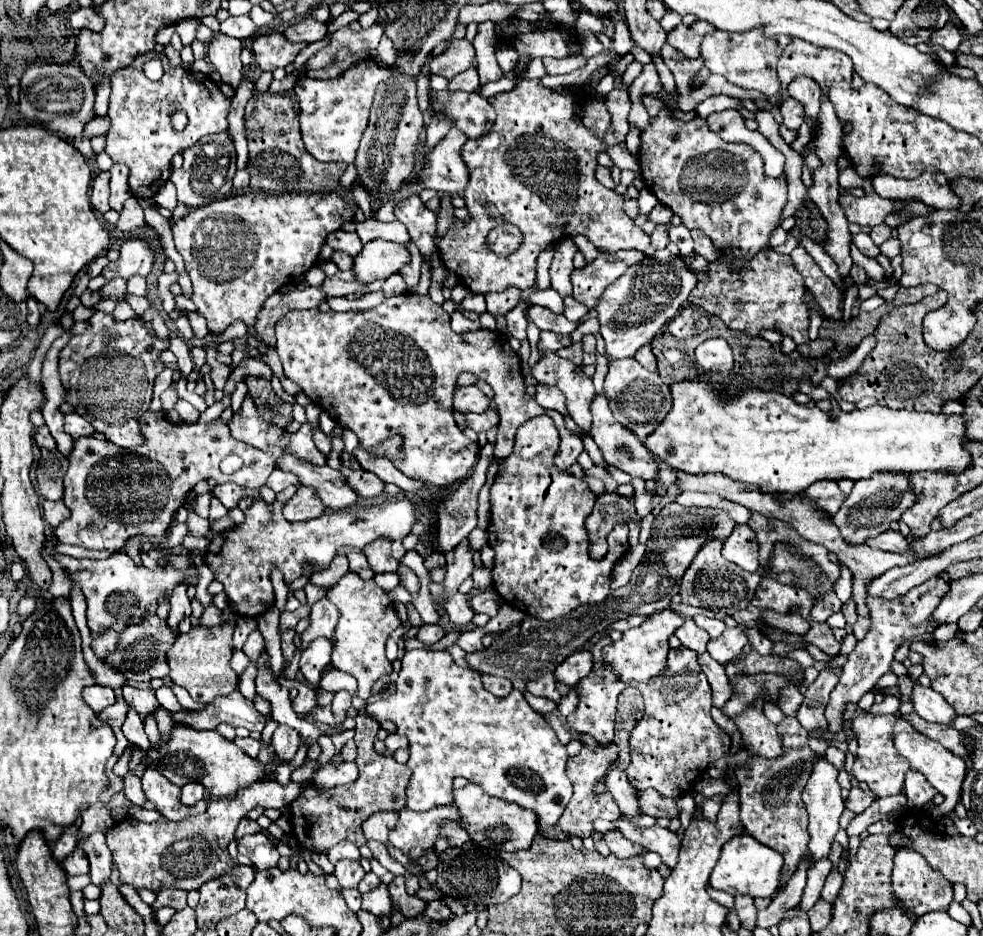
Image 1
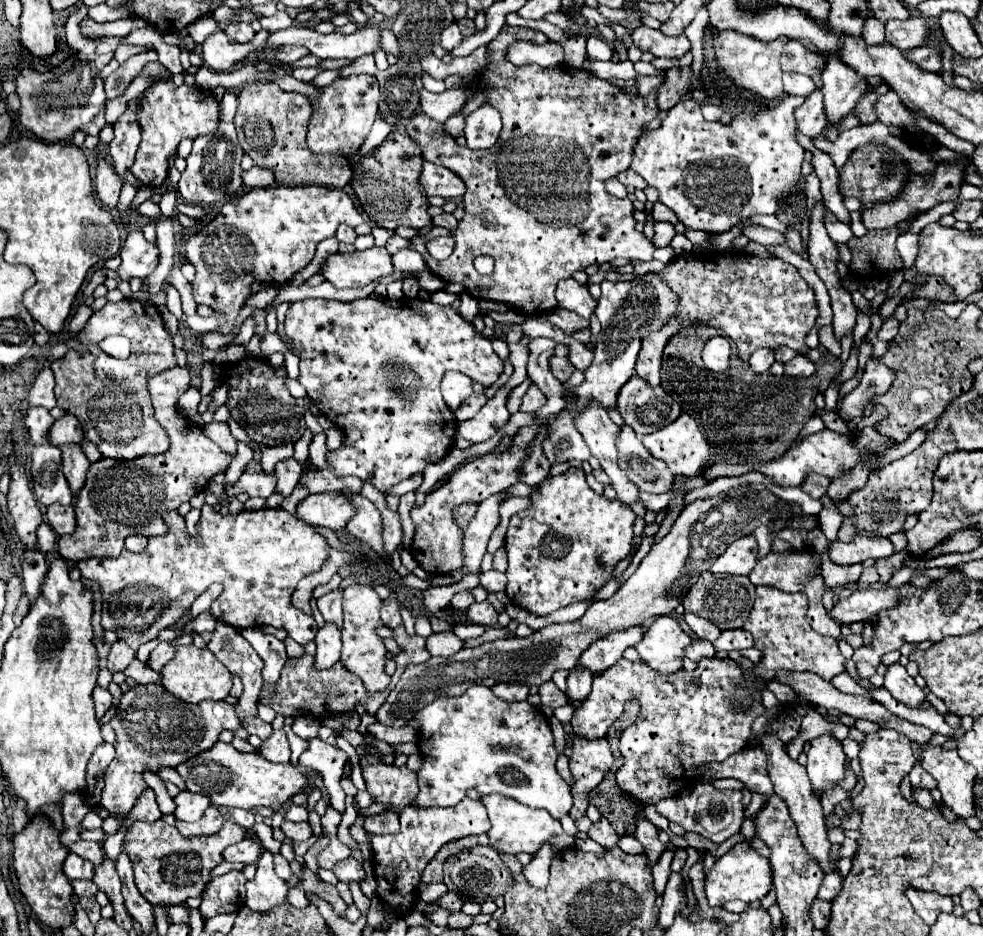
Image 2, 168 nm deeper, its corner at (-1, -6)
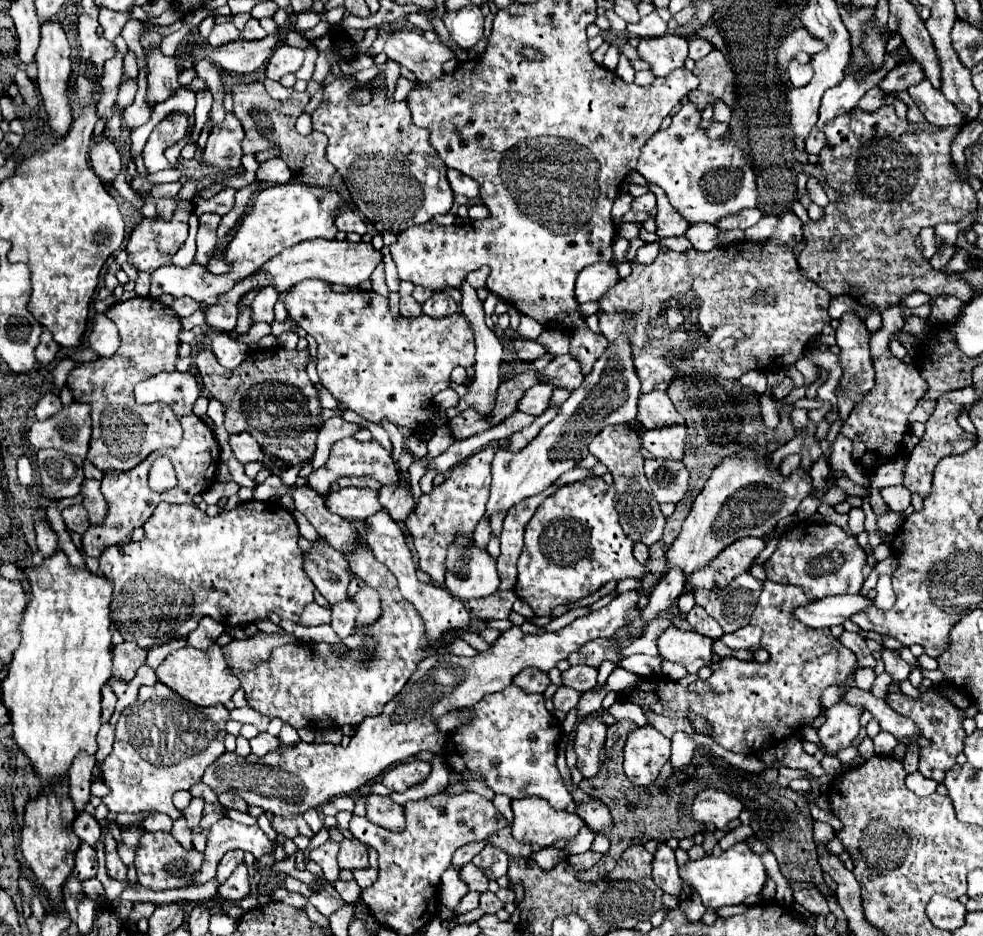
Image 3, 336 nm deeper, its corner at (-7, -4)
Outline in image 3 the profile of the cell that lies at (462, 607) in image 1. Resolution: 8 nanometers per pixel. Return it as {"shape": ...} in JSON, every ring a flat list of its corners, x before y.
{"shape":[[452,542,448,546,446,554,446,588,460,600,480,598,486,594,492,594,498,590,498,572,496,572,496,560,490,556,488,550,482,550,476,546,476,542]]}

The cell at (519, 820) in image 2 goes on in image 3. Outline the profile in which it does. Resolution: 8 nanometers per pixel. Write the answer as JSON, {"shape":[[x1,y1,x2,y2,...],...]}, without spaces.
{"shape":[[544,798,512,800,514,822,512,834,518,842,532,846,554,846,560,840,572,840,578,836,584,820,578,814,566,810,554,810]]}

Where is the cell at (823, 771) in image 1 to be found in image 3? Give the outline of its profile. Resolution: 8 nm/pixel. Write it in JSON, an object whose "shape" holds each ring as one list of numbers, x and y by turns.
{"shape":[[836,702,828,708,826,722,820,726,818,736,826,746,826,754,834,756,838,750,848,748,860,730,860,716,864,708,852,706,848,702]]}

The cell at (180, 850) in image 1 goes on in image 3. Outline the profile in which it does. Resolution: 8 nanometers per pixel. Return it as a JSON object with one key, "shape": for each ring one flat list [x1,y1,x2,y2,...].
{"shape":[[144,832,140,838,140,852,136,852,136,870,138,882,150,890,168,890,184,888,192,880,194,872,200,870,204,854,196,850,184,850,170,832]]}

